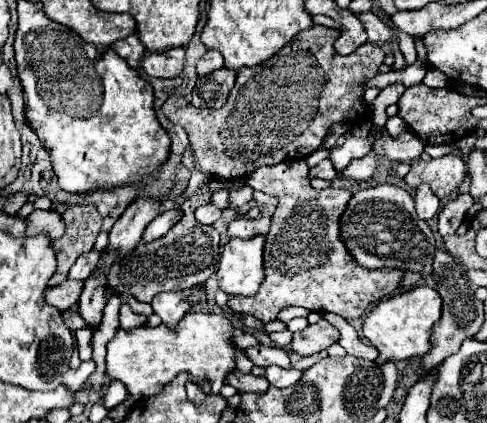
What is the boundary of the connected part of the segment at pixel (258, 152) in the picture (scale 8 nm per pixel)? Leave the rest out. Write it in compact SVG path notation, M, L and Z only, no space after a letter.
M311 26L269 60L241 68L223 108L195 108L181 96L169 96L161 110L171 122L187 130L197 166L221 182L245 180L259 166L307 158L323 146L333 124L369 122L371 110L363 98L365 82L381 74L379 66L385 52L367 42L353 54L341 56L333 48L337 36L337 30Z

